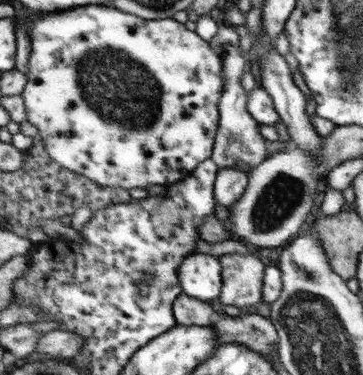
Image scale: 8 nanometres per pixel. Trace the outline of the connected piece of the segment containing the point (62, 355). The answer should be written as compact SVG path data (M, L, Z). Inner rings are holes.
M60 327L39 338L36 351L43 355L50 355L53 359L70 359L80 354L85 342L79 334Z

